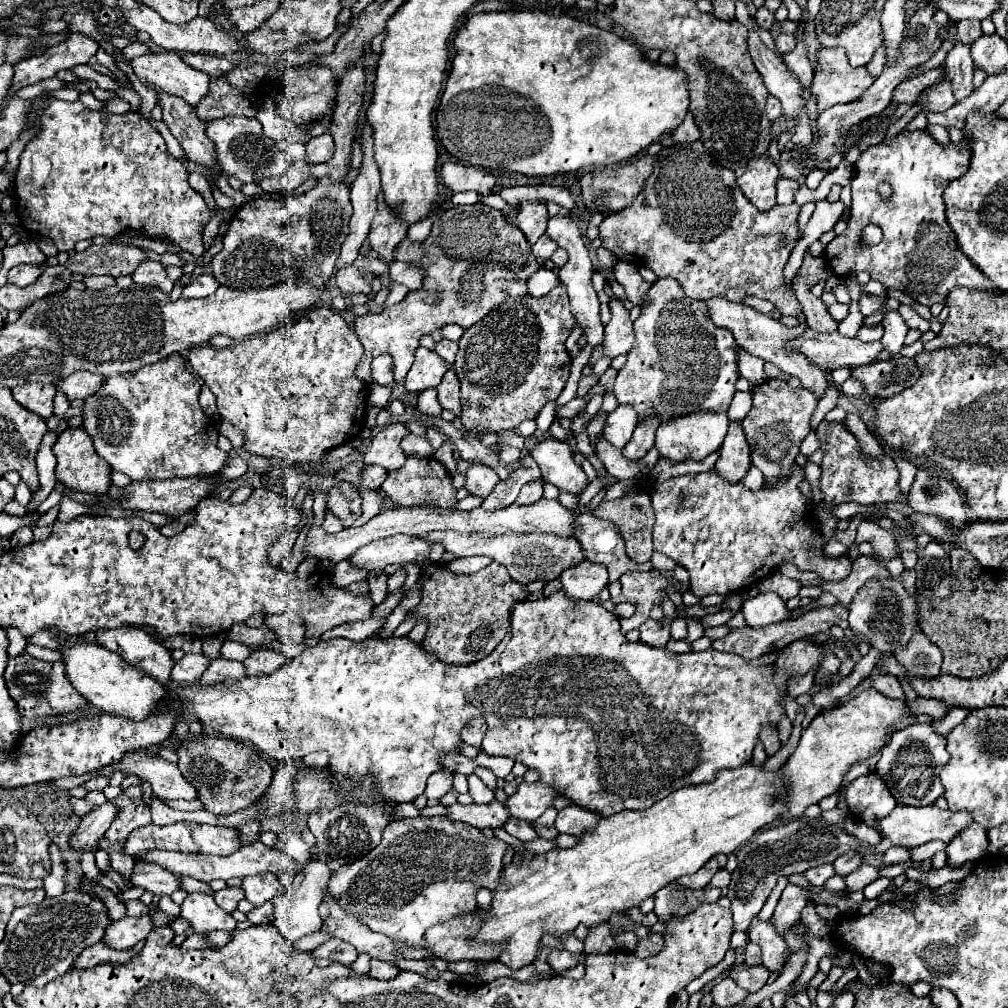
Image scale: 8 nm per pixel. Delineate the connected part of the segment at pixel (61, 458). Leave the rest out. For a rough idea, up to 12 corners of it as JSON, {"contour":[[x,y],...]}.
{"contour":[[64,429],[52,447],[56,479],[78,493],[104,495],[110,465],[90,435]]}

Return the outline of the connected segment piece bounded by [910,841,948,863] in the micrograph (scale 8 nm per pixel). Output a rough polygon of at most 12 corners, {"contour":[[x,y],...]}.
{"contour":[[930,841],[910,851],[910,863],[932,859],[948,843]]}

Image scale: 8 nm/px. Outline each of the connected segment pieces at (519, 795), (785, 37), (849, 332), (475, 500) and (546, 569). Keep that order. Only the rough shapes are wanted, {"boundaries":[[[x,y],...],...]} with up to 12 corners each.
{"boundaries":[[[542,781],[520,783],[512,817],[536,821],[560,793]],[[780,33],[774,39],[780,53],[794,51],[796,37]],[[850,301],[850,315],[838,323],[838,333],[854,337],[864,315],[858,301]],[[469,495],[457,501],[455,509],[469,511],[481,506],[484,499]],[[432,531],[456,557],[486,555],[522,585],[588,561],[572,535]]]}

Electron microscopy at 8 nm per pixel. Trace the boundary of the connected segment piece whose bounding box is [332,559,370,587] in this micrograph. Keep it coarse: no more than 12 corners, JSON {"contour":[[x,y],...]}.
{"contour":[[346,561],[332,569],[332,581],[338,587],[366,579],[370,571],[352,567]]}

